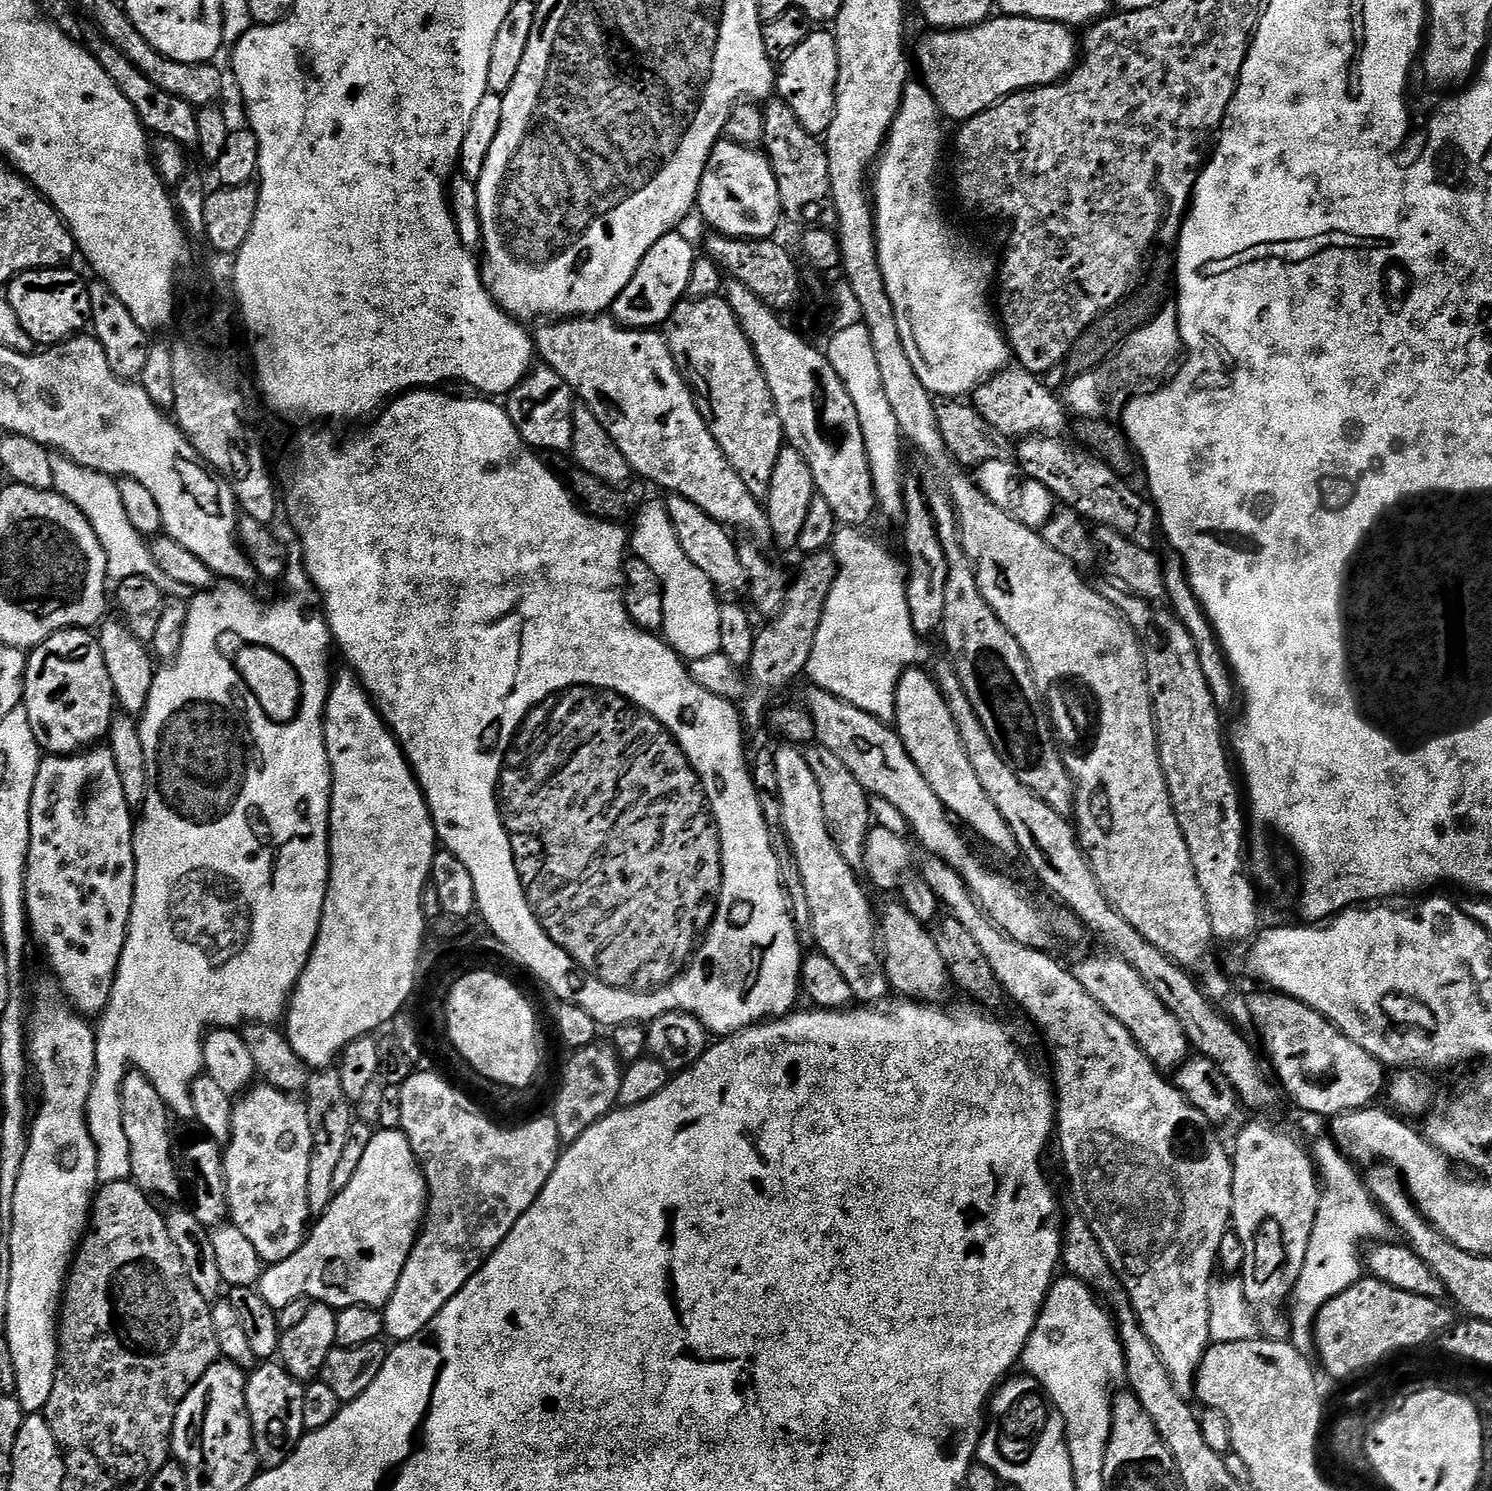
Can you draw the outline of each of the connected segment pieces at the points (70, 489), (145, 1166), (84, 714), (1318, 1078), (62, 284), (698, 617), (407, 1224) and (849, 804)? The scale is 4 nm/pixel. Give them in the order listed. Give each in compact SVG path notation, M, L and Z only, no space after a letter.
M53 454L50 458L50 471L53 472L52 488L65 496L94 526L94 534L98 534L98 542L102 542L102 550L108 563L108 579L119 582L126 578L146 578L160 587L165 596L177 596L188 600L190 589L174 582L174 578L166 578L152 557L149 541L126 518L126 506L122 506L122 494L118 494L118 483L104 472L95 472L83 468L63 454Z
M129 1070L120 1087L120 1101L122 1130L126 1130L126 1142L130 1146L131 1179L143 1192L153 1197L172 1196L179 1188L181 1191L178 1164L174 1159L174 1144L172 1148L172 1132L168 1129L170 1110L162 1102L158 1090L154 1090L150 1078L146 1078L146 1074L139 1070Z
M65 628L31 649L24 665L22 707L30 718L36 743L45 753L71 756L99 745L107 737L118 708L99 639L82 628Z
M1263 990L1264 992L1256 992L1252 997L1248 1000L1248 1016L1252 1019L1252 1024L1256 1027L1256 1032L1260 1035L1260 1040L1264 1043L1264 1052L1263 1055L1266 1057L1268 1055L1267 1063L1270 1065L1272 1063L1271 1071L1274 1073L1276 1071L1275 1079L1278 1081L1279 1087L1282 1089L1283 1095L1284 1092L1289 1096L1290 1099L1293 1100L1294 1103L1297 1104L1298 1107L1301 1108L1304 1112L1317 1112L1320 1116L1325 1116L1325 1118L1331 1118L1337 1116L1338 1114L1342 1114L1343 1112L1353 1112L1354 1110L1358 1110L1359 1108L1366 1108L1377 1103L1376 1100L1381 1099L1382 1093L1386 1088L1386 1076L1384 1080L1384 1072L1386 1072L1385 1065L1381 1064L1379 1060L1375 1060L1373 1056L1368 1053L1366 1050L1362 1050L1362 1046L1358 1046L1358 1042L1354 1042L1349 1038L1346 1034L1342 1034L1336 1027L1333 1026L1323 1016L1322 1014L1318 1014L1318 1010L1314 1010L1310 1006L1306 1006L1302 1002L1298 1002L1294 999L1293 996L1285 996L1275 990Z
M71 267L39 268L18 274L6 286L6 299L14 310L22 330L32 339L33 345L51 346L69 340L71 336L83 333L89 327L92 315L90 314L89 281L83 280L76 272L71 272Z
M649 499L641 506L639 512L634 517L634 523L630 528L630 548L635 559L646 562L664 587L664 627L662 629L663 639L674 651L685 661L691 662L698 658L710 658L710 654L720 651L720 639L718 638L718 618L720 617L721 601L718 597L717 589L713 588L710 578L686 558L686 550L678 542L678 534L674 534L674 522L670 522L667 503Z
M399 1130L377 1131L370 1146L366 1146L366 1154L362 1154L362 1162L358 1162L354 1178L350 1178L350 1186L337 1191L328 1209L311 1225L304 1244L297 1252L282 1262L265 1267L258 1291L270 1307L277 1310L304 1297L337 1310L359 1304L383 1309L390 1294L394 1294L394 1286L398 1286L398 1278L402 1278L410 1250L422 1231L427 1202L428 1184L408 1139Z
M813 743L804 752L804 758L806 762L810 762L810 770L818 781L818 790L822 793L822 814L826 814L826 830L830 830L834 846L838 846L838 854L842 854L842 858L846 858L852 868L863 869L866 838L874 826L870 794L862 786L862 782L858 782L858 778L854 778L854 774L846 770L846 765L831 750L826 750L826 746Z

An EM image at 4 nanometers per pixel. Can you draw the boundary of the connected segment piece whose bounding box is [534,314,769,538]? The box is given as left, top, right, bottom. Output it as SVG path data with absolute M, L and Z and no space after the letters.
M608 314L564 318L545 324L548 325L534 336L534 348L539 359L541 356L547 367L562 374L573 393L584 399L581 401L602 422L610 438L616 440L618 450L626 454L626 462L630 462L637 477L653 480L658 487L665 488L665 493L690 498L694 506L729 529L741 528L744 534L756 538L769 535L765 505L746 490L746 482L738 478L714 434L710 434L696 405L696 397L674 362L667 339L659 331L626 328Z

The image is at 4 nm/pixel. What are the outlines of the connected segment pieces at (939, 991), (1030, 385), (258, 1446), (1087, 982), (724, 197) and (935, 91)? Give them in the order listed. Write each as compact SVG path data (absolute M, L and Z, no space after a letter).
M903 902L888 904L878 912L878 936L882 941L882 959L884 973L888 976L889 985L901 992L901 997L912 1002L927 1002L939 1005L948 996L950 977L946 962L942 962L942 954L938 951L936 937L910 910L906 910Z
M1009 366L976 389L974 407L978 414L982 414L982 418L986 418L986 422L990 422L990 426L994 426L994 430L1009 438L1063 433L1065 405L1061 397L1059 400L1040 380L1043 379L1035 372Z
M260 1362L247 1373L246 1406L252 1423L252 1441L256 1463L261 1469L277 1468L305 1436L302 1422L302 1398L305 1385L296 1380L279 1362Z
M1104 952L1078 961L1076 965L1071 965L1070 971L1076 975L1078 982L1082 982L1090 998L1097 1000L1114 1018L1118 1018L1118 1022L1122 1022L1122 1026L1126 1026L1126 1030L1130 1030L1138 1047L1152 1059L1157 1068L1179 1068L1190 1055L1190 1045L1178 1018L1174 1018L1174 1014L1170 1014L1170 1010L1158 1002L1158 994L1146 986L1134 965L1127 964L1115 954Z
M727 138L717 140L712 147L696 202L705 222L721 236L766 240L777 235L776 227L782 221L778 182L767 155Z
M1003 14L993 15L984 21L983 24L975 24L972 28L953 28L951 30L932 30L927 34L928 37L921 42L916 48L916 56L914 52L914 60L920 63L920 72L922 83L927 88L930 95L934 98L934 102L940 108L941 117L945 121L956 120L955 122L963 122L974 118L978 114L982 114L982 110L986 110L990 106L994 106L999 100L1003 100L1005 96L1021 92L1023 88L1040 88L1043 84L1055 84L1056 81L1064 79L1078 63L1078 40L1072 37L1073 29L1067 24L1056 24L1052 20L1031 20L1025 16L1006 16Z

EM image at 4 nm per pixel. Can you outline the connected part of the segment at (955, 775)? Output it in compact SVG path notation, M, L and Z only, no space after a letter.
M920 666L907 668L898 682L894 728L900 733L900 741L906 746L914 766L922 770L922 778L930 782L930 790L938 794L949 813L992 847L1015 857L1020 847L1014 838L1014 830L1006 818L1002 818L998 806L990 802L986 790L982 790L982 782L978 782L974 766L970 766L970 758L966 758L966 750L946 698L940 692L933 673L923 672L922 669Z

